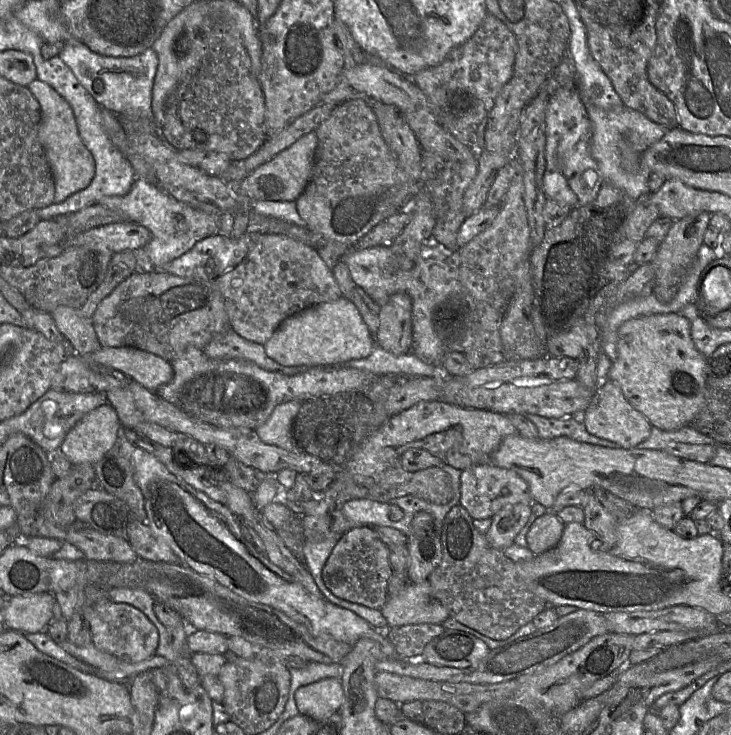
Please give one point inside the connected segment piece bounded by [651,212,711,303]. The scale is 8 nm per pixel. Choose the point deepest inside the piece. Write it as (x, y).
(678, 250)

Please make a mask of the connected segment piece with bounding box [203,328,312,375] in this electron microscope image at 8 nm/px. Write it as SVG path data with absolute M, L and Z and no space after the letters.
M230 328L216 334L203 350L212 359L241 359L253 362L264 370L285 375L296 375L312 369L307 366L282 366L267 356L263 345L242 338Z

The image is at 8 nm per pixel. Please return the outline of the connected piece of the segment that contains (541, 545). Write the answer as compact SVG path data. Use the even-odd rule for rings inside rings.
M551 511L537 518L530 527L526 541L534 555L554 548L560 541L565 524Z

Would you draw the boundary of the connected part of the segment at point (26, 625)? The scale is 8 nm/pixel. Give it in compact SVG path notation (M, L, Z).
M48 592L12 596L1 613L4 627L22 634L45 631L53 620L55 595Z

